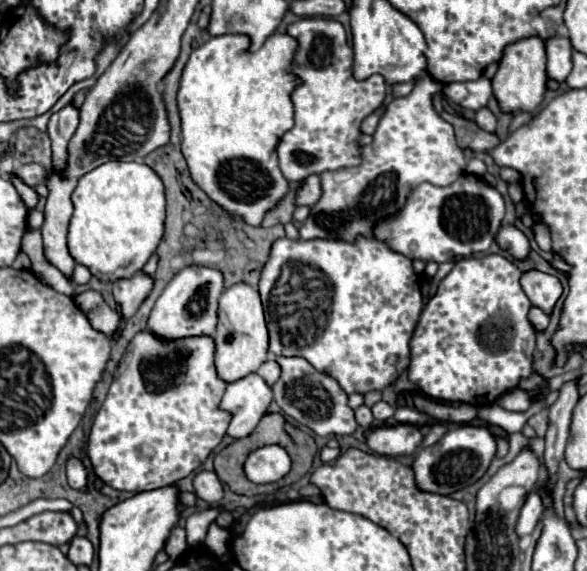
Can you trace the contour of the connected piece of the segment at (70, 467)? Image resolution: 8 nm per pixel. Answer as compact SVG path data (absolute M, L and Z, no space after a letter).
M68 457L66 461L66 475L68 475L68 485L78 491L88 491L90 489L90 469L76 457Z

